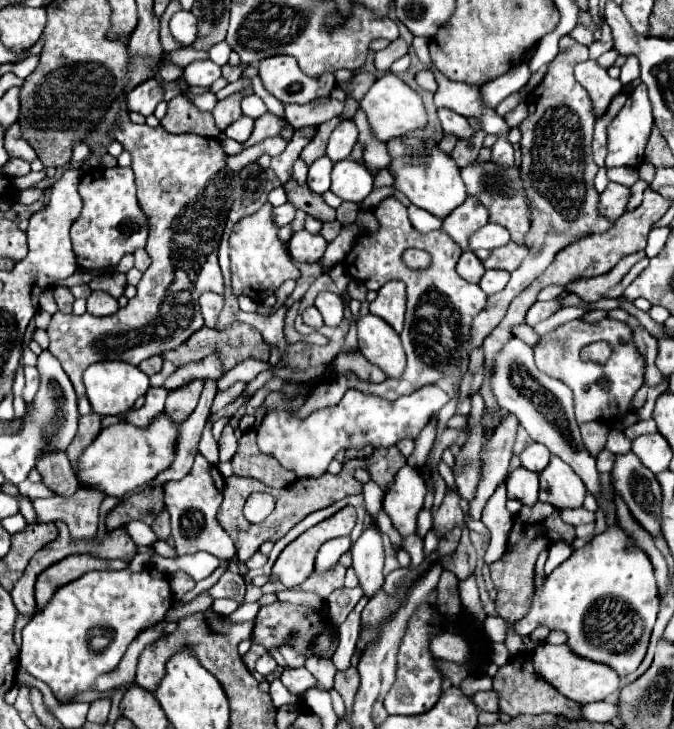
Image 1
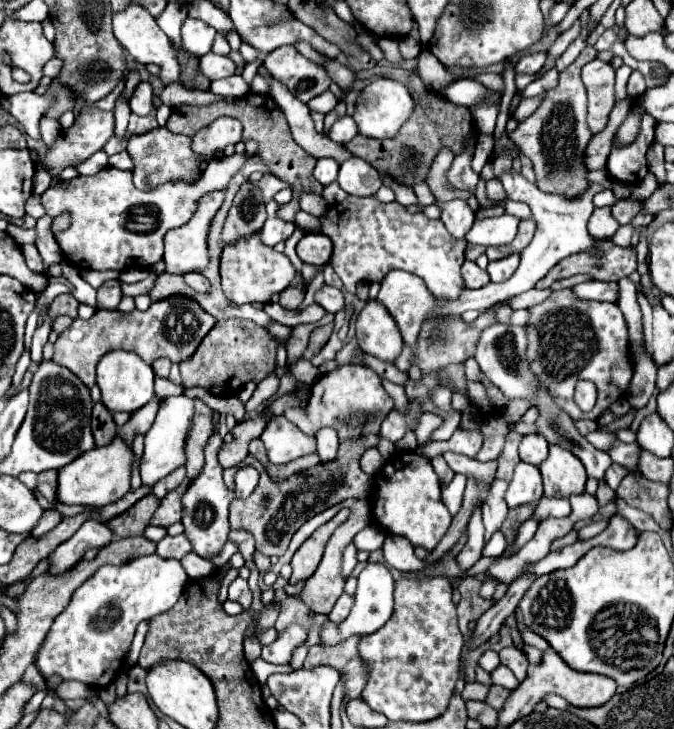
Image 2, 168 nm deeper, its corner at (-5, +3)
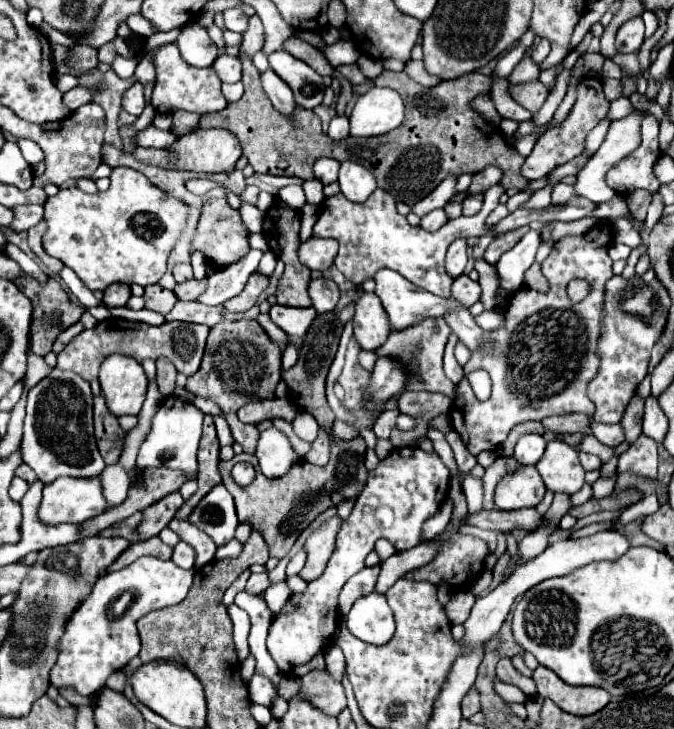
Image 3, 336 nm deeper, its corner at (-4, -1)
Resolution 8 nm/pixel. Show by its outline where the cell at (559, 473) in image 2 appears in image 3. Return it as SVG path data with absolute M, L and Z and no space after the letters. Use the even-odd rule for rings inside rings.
M549 441L545 455L535 465L543 483L553 493L575 493L583 487L585 469L579 463L579 451L563 441Z

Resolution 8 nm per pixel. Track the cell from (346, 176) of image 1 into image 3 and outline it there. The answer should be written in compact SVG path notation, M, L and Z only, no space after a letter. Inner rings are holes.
M353 161L341 163L339 185L341 185L341 193L353 203L363 203L377 187L373 173Z

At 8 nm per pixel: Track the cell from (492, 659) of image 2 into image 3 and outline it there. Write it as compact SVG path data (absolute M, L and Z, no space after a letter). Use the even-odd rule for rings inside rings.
M495 679L495 687L497 687L497 693L505 699L505 703L525 703L527 701L527 697L519 691L519 689L515 689L513 685L507 685L507 683L501 683L499 679Z

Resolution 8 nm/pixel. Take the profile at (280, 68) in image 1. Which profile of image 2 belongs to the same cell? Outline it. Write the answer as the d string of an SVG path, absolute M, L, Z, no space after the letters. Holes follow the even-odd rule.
M284 45L268 53L264 67L302 103L308 103L312 97L324 93L332 83L326 69L308 61L294 45Z

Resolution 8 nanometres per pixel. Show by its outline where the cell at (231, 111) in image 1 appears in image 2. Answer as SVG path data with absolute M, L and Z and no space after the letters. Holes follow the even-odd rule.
M220 117L192 137L192 149L204 159L224 151L226 145L242 141L242 123L234 117Z

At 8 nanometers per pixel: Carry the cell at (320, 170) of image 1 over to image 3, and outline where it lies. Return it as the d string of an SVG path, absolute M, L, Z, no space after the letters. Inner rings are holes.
M321 157L321 159L317 159L317 161L315 161L315 165L313 165L313 173L315 173L315 177L317 177L323 185L327 185L327 183L337 181L339 165L341 165L341 163L339 163L337 159Z

